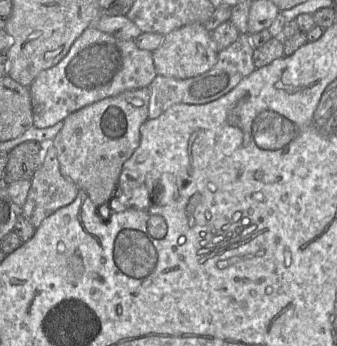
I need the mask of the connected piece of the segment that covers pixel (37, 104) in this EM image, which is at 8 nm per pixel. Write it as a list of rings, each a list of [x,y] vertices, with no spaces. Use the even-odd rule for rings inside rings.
[[[88,27],[55,66],[41,71],[28,87],[33,127],[48,128],[63,122],[71,113],[104,98],[128,90],[148,88],[157,76],[152,52],[139,49],[134,40],[121,40]]]

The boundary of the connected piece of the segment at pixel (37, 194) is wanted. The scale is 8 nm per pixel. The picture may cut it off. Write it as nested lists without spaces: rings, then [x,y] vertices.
[[[51,143],[44,145],[44,160],[31,178],[21,215],[37,228],[49,215],[72,203],[77,195],[77,186],[60,172],[56,149]]]

